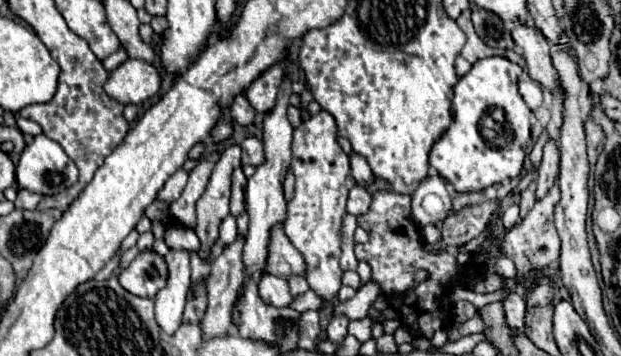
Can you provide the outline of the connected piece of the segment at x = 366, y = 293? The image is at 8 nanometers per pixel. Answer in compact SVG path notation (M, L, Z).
M369 280L367 284L361 284L361 286L359 286L359 290L357 290L357 294L355 294L353 298L335 304L335 306L333 306L333 312L335 312L335 316L343 316L343 314L345 314L345 316L351 318L351 320L363 318L363 316L369 312L373 300L375 300L381 292L383 292L383 290L381 290L381 284L375 282L375 280Z

